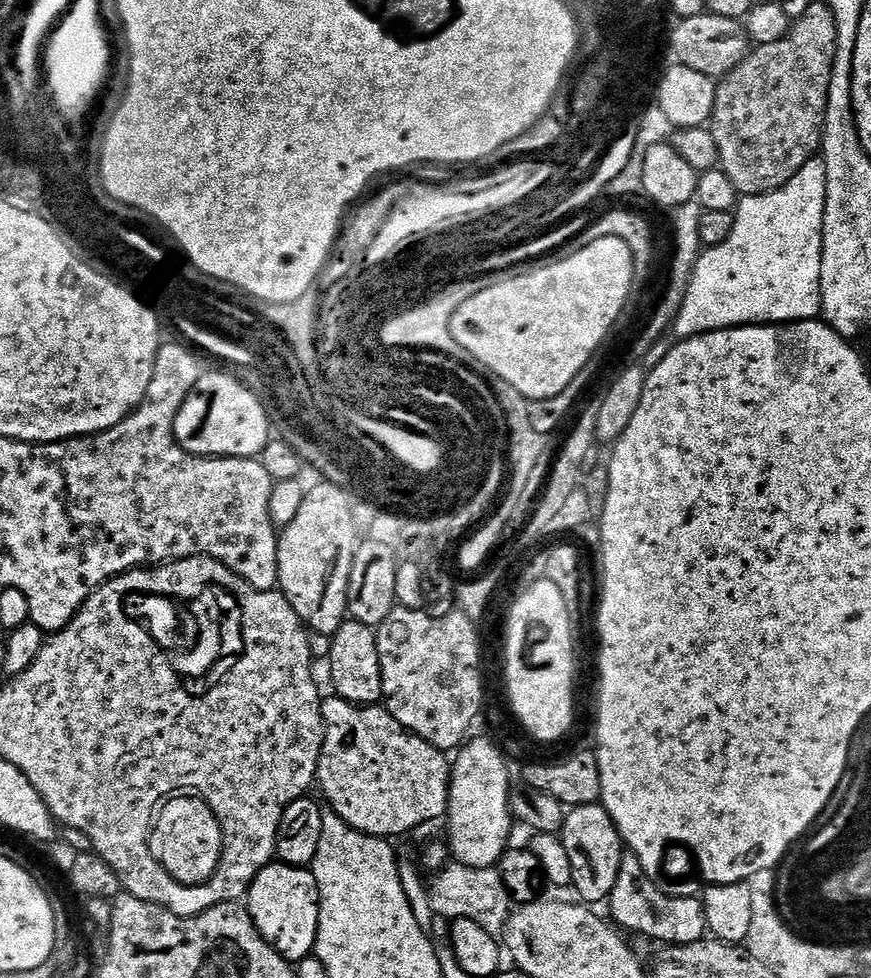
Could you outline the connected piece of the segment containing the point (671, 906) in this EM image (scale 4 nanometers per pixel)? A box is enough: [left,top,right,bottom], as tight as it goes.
[606,854,708,946]

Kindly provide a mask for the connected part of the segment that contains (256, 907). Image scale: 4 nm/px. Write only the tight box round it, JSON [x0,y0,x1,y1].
[246,862,320,962]

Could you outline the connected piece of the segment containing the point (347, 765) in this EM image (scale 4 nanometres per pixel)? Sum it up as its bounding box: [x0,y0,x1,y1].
[316,694,450,838]

